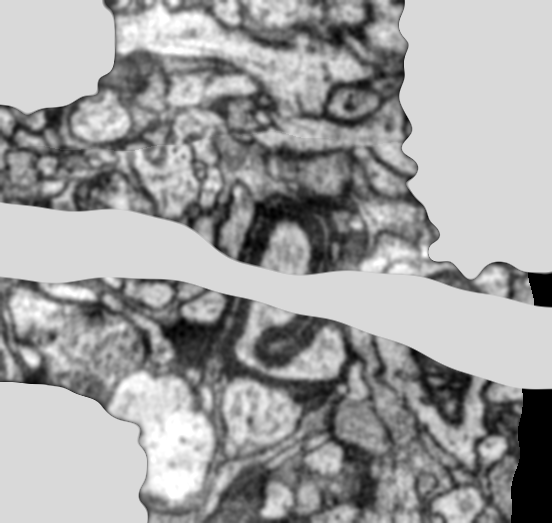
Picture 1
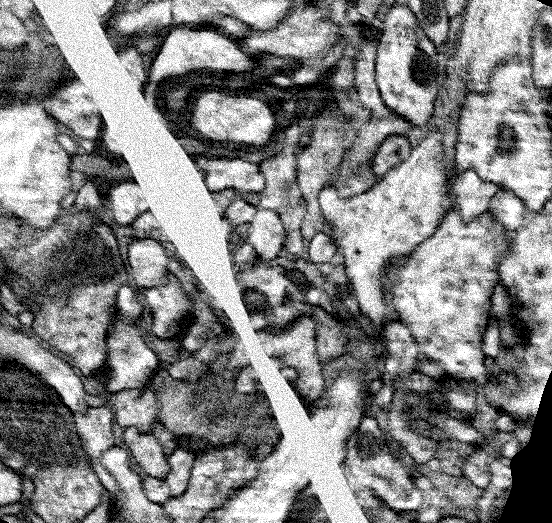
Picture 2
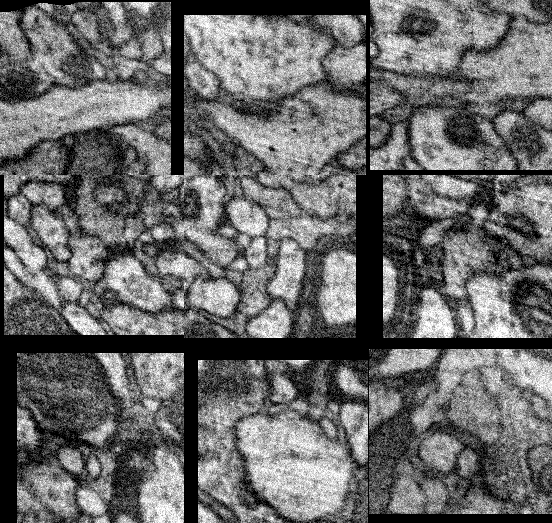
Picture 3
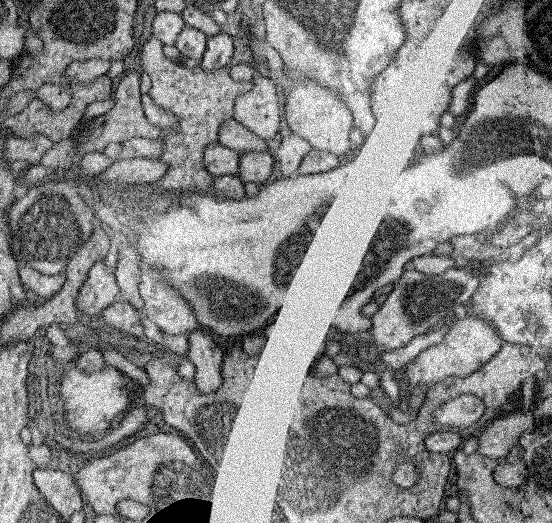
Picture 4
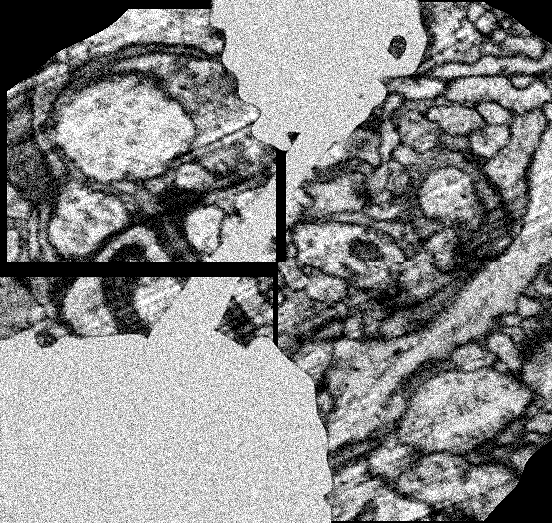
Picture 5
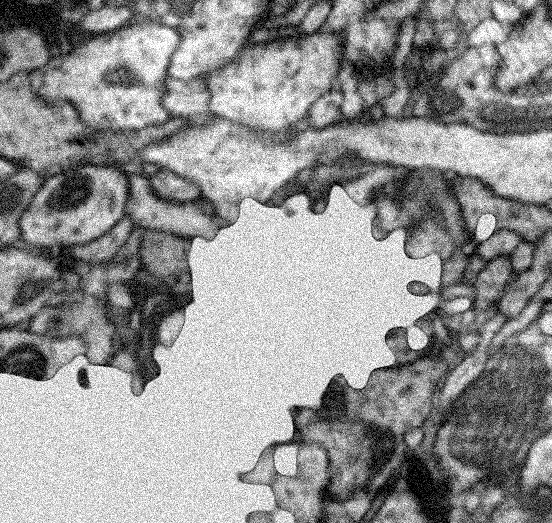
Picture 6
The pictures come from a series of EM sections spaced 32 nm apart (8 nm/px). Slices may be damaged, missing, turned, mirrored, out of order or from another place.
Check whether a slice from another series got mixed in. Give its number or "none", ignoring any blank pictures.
4

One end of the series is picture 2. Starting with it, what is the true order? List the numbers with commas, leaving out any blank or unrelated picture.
2, 3, 6, 5, 1

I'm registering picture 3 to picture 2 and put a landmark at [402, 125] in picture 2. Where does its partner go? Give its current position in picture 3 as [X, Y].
[400, 133]

